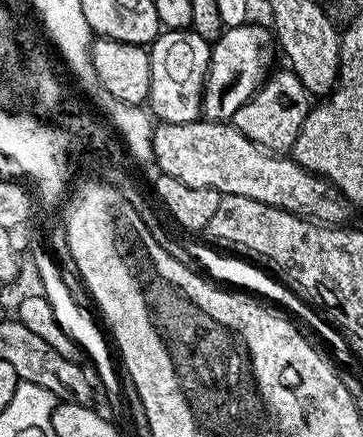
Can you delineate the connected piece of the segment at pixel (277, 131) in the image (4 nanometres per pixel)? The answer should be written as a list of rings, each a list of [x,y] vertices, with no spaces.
[[[273,70],[264,80],[264,86],[249,97],[246,105],[242,105],[242,109],[238,109],[230,121],[231,126],[240,130],[250,141],[273,153],[291,152],[310,108],[310,96],[302,81],[292,70],[283,70]]]

